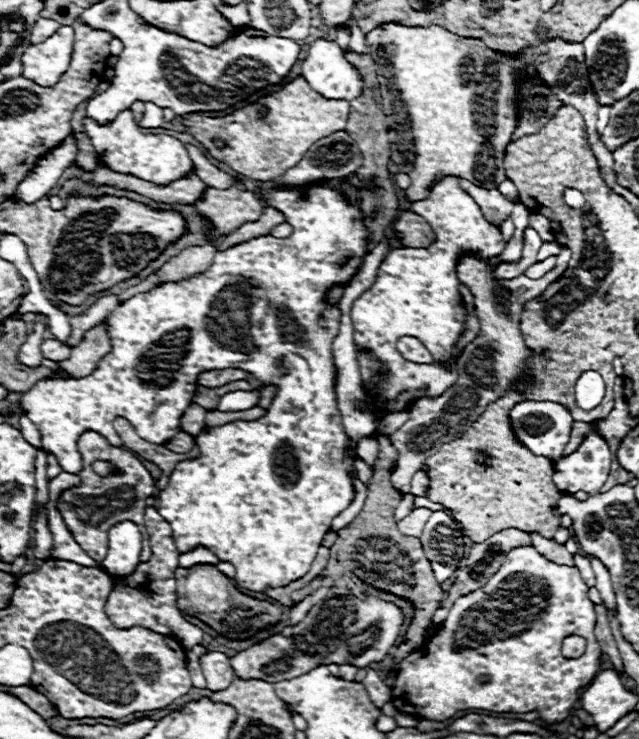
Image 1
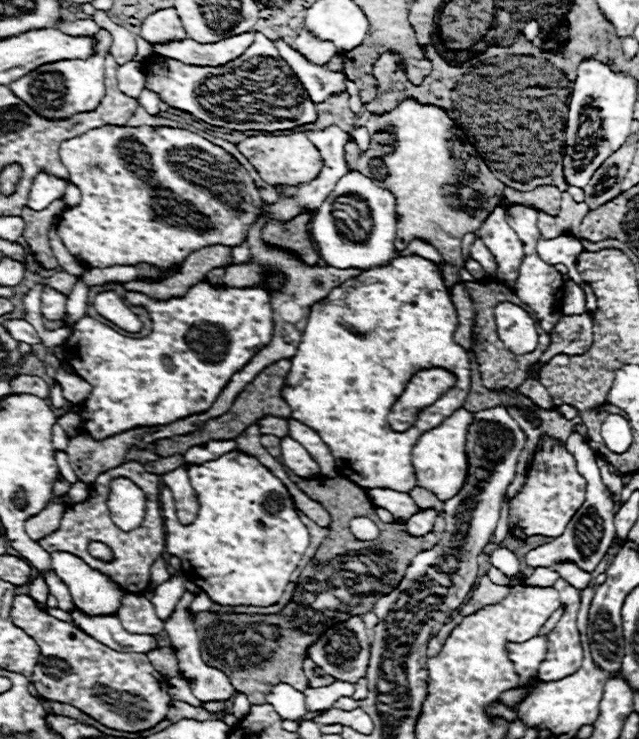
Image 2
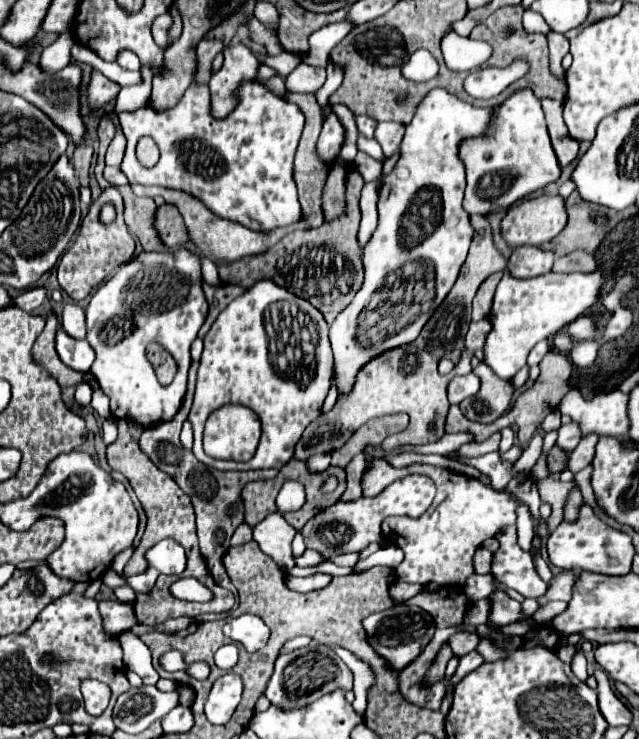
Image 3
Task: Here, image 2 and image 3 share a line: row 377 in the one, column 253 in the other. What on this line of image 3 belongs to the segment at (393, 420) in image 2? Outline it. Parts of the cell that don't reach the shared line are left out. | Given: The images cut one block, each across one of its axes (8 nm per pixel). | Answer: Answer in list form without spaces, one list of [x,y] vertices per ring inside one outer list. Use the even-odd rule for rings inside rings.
[[[228,404],[206,422],[204,450],[212,458],[244,462],[254,456],[260,436],[260,420],[250,408]]]

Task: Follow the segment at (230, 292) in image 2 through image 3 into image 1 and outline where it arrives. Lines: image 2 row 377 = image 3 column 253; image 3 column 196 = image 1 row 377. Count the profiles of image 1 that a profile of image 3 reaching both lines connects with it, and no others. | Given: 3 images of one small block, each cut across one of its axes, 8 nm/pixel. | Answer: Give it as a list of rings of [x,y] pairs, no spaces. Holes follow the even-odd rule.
[[[306,184],[306,186],[298,186],[294,190],[276,190],[268,198],[268,206],[280,210],[288,218],[288,224],[294,228],[292,236],[282,238],[282,240],[278,240],[274,236],[258,236],[258,238],[252,238],[248,242],[236,244],[234,248],[228,248],[224,252],[216,252],[212,266],[204,274],[194,274],[194,276],[184,278],[180,282],[164,282],[164,284],[160,284],[160,288],[154,288],[154,290],[144,292],[144,294],[136,294],[134,298],[124,300],[124,302],[120,302],[116,296],[102,296],[102,298],[98,298],[82,314],[70,316],[72,334],[66,340],[66,346],[70,346],[70,348],[78,346],[82,342],[84,334],[90,328],[94,328],[96,324],[108,320],[108,336],[110,336],[110,342],[112,342],[112,350],[98,362],[96,370],[90,376],[80,378],[80,380],[40,380],[20,398],[20,404],[26,410],[28,418],[40,430],[42,448],[52,452],[58,458],[58,464],[62,466],[64,472],[76,474],[76,472],[82,470],[82,464],[78,460],[80,458],[78,456],[78,438],[80,438],[80,434],[84,430],[96,430],[108,442],[112,442],[112,446],[122,446],[122,442],[118,442],[116,430],[112,426],[116,416],[128,418],[130,424],[136,428],[138,436],[148,440],[148,442],[160,444],[160,442],[166,442],[168,438],[172,438],[180,430],[180,418],[182,418],[184,410],[188,408],[188,404],[192,404],[192,396],[194,396],[194,386],[196,386],[198,374],[202,374],[204,370],[240,368],[244,372],[250,372],[254,378],[258,378],[264,384],[278,386],[278,392],[276,392],[276,398],[272,400],[272,406],[268,408],[266,416],[262,416],[260,420],[204,428],[197,436],[196,444],[200,450],[198,460],[184,460],[184,462],[180,462],[174,468],[172,476],[170,476],[170,484],[164,490],[160,490],[160,494],[158,494],[158,512],[172,526],[178,554],[184,554],[184,550],[192,550],[192,546],[208,546],[220,558],[220,562],[230,562],[230,564],[236,566],[236,578],[234,580],[238,582],[238,586],[242,586],[246,590],[252,590],[252,592],[264,592],[266,588],[280,588],[280,586],[286,586],[286,584],[302,578],[310,570],[310,566],[312,566],[312,562],[316,558],[316,552],[322,546],[320,544],[322,536],[330,530],[332,520],[336,518],[336,514],[346,510],[348,504],[354,498],[354,488],[352,488],[352,482],[348,478],[348,472],[356,474],[356,468],[354,468],[354,462],[352,462],[354,456],[344,456],[342,454],[342,450],[346,446],[346,434],[344,434],[342,416],[340,416],[338,402],[336,402],[336,392],[334,392],[336,368],[334,368],[334,356],[332,356],[332,340],[338,334],[340,308],[338,306],[328,308],[324,304],[324,294],[326,294],[326,290],[332,284],[342,284],[344,286],[358,272],[358,266],[362,264],[362,258],[366,254],[364,244],[366,244],[366,238],[368,238],[368,232],[366,232],[366,226],[364,226],[364,218],[360,216],[362,212],[358,208],[352,208],[342,198],[340,192],[332,192],[332,190],[324,188],[324,186]]]

